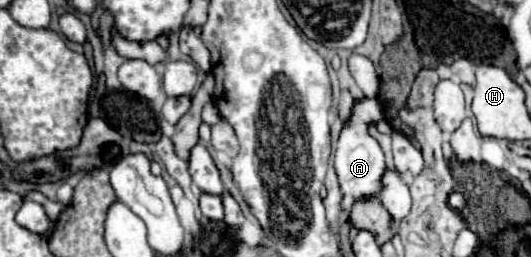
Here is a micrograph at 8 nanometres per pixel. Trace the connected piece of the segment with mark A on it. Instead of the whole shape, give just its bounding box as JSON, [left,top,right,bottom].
[334,98,386,198]

